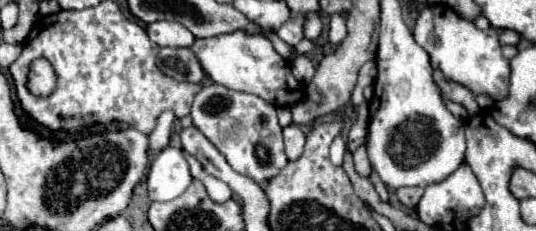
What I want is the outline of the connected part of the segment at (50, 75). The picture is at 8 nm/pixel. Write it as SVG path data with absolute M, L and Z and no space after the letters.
M37 59L31 63L31 73L29 73L29 89L35 95L49 95L55 89L55 73L45 59Z

